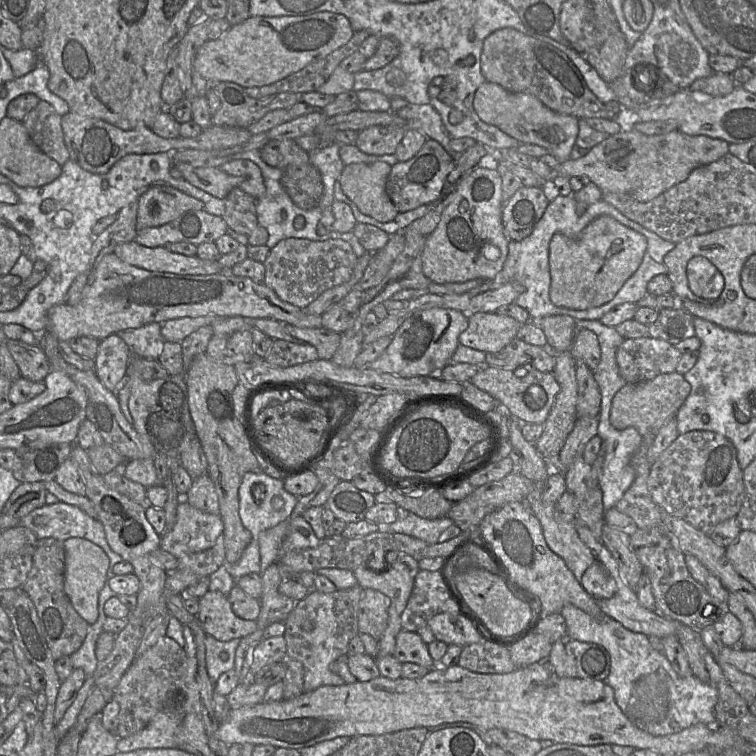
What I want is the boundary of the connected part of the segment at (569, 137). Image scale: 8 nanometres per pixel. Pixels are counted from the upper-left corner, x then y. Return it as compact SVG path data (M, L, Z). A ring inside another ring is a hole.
M485 81L475 91L473 108L485 123L496 126L502 132L524 144L534 144L548 150L558 163L570 159L578 135L578 118L557 113L545 106L533 95L510 92L496 83Z

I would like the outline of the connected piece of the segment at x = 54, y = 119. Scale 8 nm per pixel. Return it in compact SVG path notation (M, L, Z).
M40 100L26 115L23 124L34 144L46 155L61 166L70 159L62 129L62 116L52 104Z

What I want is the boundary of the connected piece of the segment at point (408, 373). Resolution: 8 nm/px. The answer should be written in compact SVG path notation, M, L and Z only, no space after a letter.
M430 308L407 318L392 336L392 342L369 368L403 378L440 373L452 360L459 335L468 327L468 316L448 308Z

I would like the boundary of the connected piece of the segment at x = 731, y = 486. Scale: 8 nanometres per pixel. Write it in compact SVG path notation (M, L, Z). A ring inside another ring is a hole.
M712 431L680 434L651 466L647 485L652 500L664 512L707 535L720 522L735 518L745 497L736 448L728 438Z

